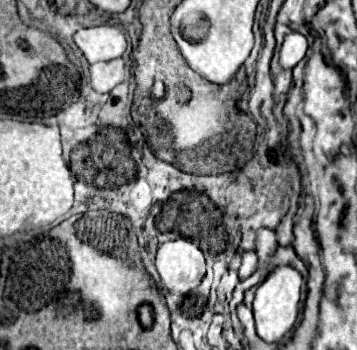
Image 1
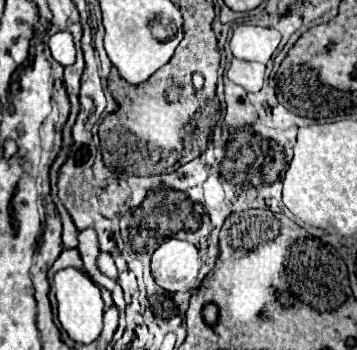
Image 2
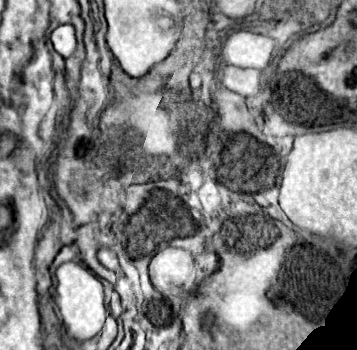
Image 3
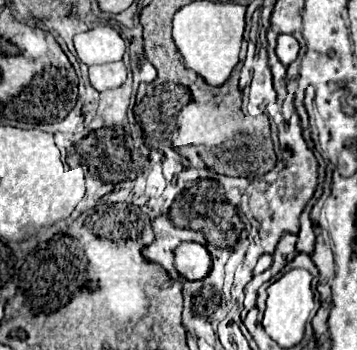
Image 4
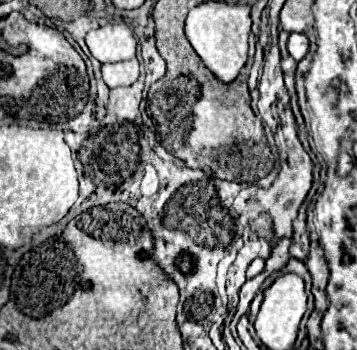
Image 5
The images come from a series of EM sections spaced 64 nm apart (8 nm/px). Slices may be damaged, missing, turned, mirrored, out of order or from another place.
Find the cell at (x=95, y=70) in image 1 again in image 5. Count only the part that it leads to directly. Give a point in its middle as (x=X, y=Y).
(x=122, y=74)

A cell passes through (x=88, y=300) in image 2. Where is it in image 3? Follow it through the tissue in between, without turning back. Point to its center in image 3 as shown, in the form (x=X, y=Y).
(x=79, y=298)

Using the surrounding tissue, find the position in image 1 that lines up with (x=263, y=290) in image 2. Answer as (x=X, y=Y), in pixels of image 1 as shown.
(x=93, y=290)

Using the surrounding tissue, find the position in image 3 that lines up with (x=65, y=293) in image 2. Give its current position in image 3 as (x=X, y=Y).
(x=67, y=286)

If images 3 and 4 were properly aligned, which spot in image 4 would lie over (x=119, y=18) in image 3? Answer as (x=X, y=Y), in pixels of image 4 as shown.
(x=230, y=28)

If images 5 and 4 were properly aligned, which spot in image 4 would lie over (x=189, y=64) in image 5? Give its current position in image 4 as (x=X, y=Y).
(x=180, y=67)

